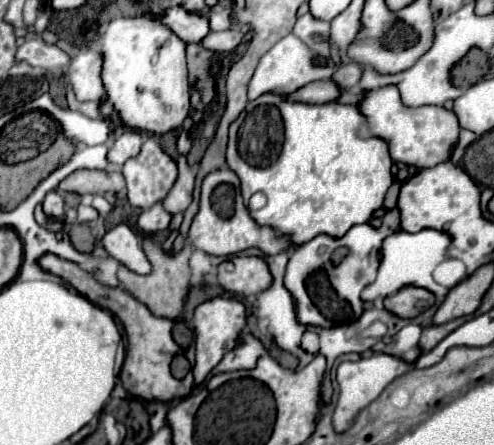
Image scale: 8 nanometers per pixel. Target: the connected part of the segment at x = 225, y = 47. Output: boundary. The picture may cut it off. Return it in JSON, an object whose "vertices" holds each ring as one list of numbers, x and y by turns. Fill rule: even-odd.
{"vertices":[[227,29,227,31,219,31,219,33,209,33,209,37,205,37,205,41,203,41,203,47,221,51,221,53,231,53,241,43,243,43,243,33,239,29]]}

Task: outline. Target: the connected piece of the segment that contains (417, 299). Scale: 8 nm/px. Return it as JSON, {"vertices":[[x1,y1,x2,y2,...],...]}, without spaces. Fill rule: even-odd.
{"vertices":[[405,287,383,301,385,309,401,319,413,319,435,303,435,295,423,287]]}

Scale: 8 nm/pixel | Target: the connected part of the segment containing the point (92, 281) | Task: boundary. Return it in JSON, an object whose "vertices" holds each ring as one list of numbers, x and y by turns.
{"vertices":[[47,253,45,257,41,257,41,267,47,269,49,273,61,277,63,281,67,281,71,287,75,287,83,297,87,297,89,301,93,301,95,305,111,311,123,325,125,333,127,333,127,355,125,355,125,363,123,369,119,373,119,379,123,383,123,387,129,391,129,395,139,397,143,401,163,401,169,403,173,399,183,399,191,393,193,389,193,377,185,377,183,381,173,379,169,367,175,355,181,353,181,347,173,341,171,329,173,329,173,321,171,319,163,319,163,317,155,317,145,305,141,305,133,295,129,295,125,289,111,289,111,287,103,287,99,285,99,281,83,271,77,263,59,259,57,255]]}

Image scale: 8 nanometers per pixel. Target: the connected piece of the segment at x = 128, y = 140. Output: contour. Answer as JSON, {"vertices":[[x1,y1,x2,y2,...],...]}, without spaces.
{"vertices":[[125,131,125,133,115,141,115,145,109,149,107,159,109,159,109,163,123,165,127,159,135,157,135,155,141,151,141,145,143,145,143,139,141,139,139,133,135,133,135,131]]}

